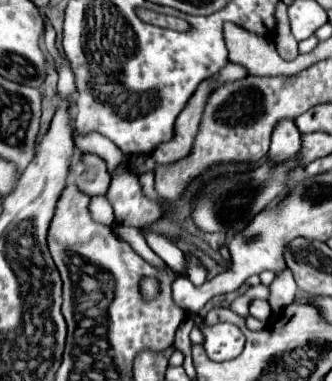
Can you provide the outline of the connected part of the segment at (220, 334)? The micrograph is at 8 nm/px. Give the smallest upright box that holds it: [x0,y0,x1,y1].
[194,315,244,361]

